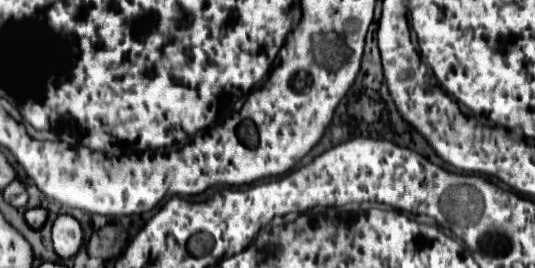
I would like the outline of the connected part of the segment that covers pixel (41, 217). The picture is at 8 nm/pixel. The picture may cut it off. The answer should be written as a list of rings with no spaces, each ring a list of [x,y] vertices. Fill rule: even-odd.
[[[32,208],[26,212],[26,222],[30,228],[42,228],[42,224],[46,222],[48,212],[44,208]]]

